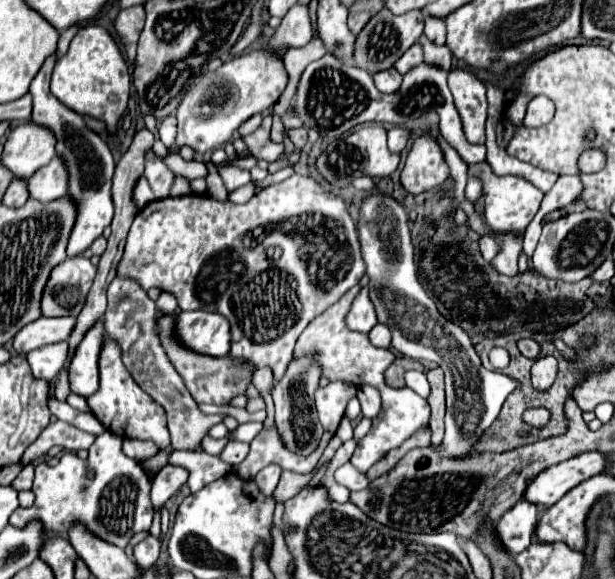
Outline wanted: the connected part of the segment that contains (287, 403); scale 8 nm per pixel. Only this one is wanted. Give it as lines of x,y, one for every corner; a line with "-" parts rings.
293,357
285,375
281,377
279,383
275,383
271,391
273,401
275,401
275,425
285,445
299,455
309,455
311,451
315,451
315,447
319,445
321,433
323,433
323,427
317,419
315,397
313,397
319,387
319,379
321,379
319,363
309,363
309,359

